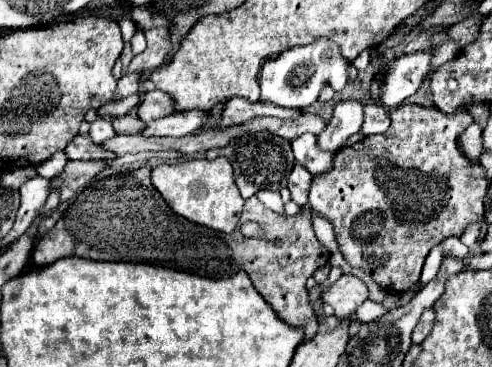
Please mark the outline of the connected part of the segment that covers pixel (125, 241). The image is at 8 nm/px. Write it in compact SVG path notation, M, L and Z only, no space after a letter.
M144 166L90 182L56 226L36 242L32 262L36 266L48 266L64 256L84 256L92 260L146 262L208 278L230 278L238 270L244 270L276 316L286 324L304 328L304 342L312 340L318 332L318 320L310 304L306 280L316 268L328 262L330 252L318 242L312 230L310 208L304 208L298 216L278 216L252 196L244 204L244 214L248 214L248 222L260 224L260 236L248 238L240 230L222 234L192 224L168 208L150 182L150 168Z

